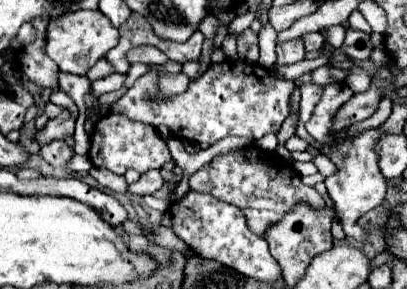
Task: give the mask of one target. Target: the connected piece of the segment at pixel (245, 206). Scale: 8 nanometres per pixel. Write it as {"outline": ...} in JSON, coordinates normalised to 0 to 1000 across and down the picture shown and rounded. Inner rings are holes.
{"outline":[[[631,502],[533,536],[464,612],[464,644],[479,661],[514,668],[538,696],[582,709],[597,730],[612,792],[631,813],[646,813],[661,779],[686,765],[735,696],[754,696],[774,723],[799,709],[789,675],[740,626],[735,592],[715,564],[690,550],[676,522],[661,529]]]}

